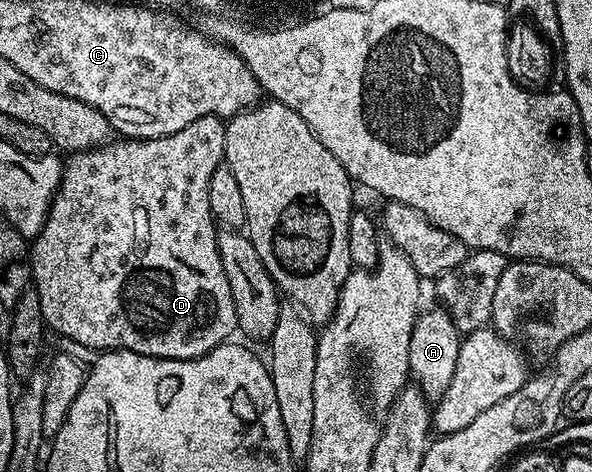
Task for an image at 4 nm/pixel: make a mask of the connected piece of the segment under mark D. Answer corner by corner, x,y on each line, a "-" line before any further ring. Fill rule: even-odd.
203,116
169,136
149,140
116,138
99,148
73,152
63,161
60,185
52,196
48,216
44,219
40,235
30,244
34,291
38,294
38,302
42,302
45,325
51,331
53,328
57,337
73,339
97,350
125,348
134,354
167,360
196,360
219,344
233,339
232,332
237,331
234,298
230,294
230,282
226,282
226,270
222,270
222,258
218,254
216,241
218,225
212,219
210,210
210,178
214,170
224,163
224,125
225,121
221,117

